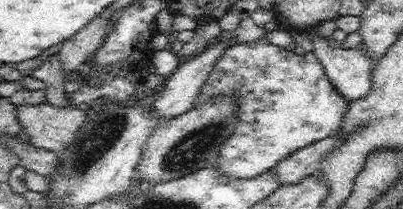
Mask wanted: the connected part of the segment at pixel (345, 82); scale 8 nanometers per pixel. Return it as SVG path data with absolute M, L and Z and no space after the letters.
M315 26L305 27L315 55L335 89L349 102L365 97L372 86L371 74L376 61L359 45L354 49L332 48L328 38L318 34Z

